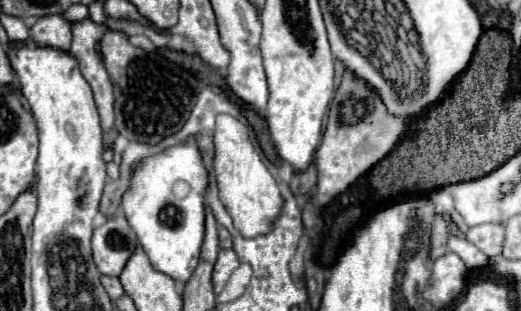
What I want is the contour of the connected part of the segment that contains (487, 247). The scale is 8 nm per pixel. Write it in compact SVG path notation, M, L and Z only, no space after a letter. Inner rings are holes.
M483 224L469 228L465 238L487 256L499 256L503 250L503 226L499 224Z

